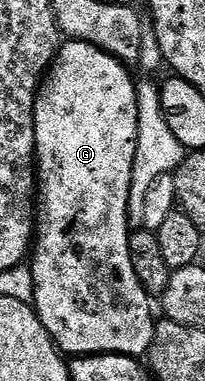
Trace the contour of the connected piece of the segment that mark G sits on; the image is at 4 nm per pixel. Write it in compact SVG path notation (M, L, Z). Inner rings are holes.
M67 40L62 48L58 50L58 56L55 57L53 65L48 70L48 76L38 86L38 97L34 101L34 152L36 154L36 240L32 245L32 260L29 262L28 268L32 279L34 280L34 300L32 302L40 323L44 323L44 327L48 331L50 338L54 340L59 350L66 355L93 355L96 353L119 353L125 357L142 359L149 354L150 345L154 342L154 326L156 317L150 314L150 304L152 298L146 292L146 288L140 283L140 279L136 279L136 271L132 271L132 255L128 255L128 239L132 232L132 222L130 219L130 188L132 187L132 167L134 166L134 156L136 155L136 139L138 138L138 90L136 81L130 78L130 73L125 64L119 61L112 53L106 53L100 47L96 47L88 41Z

